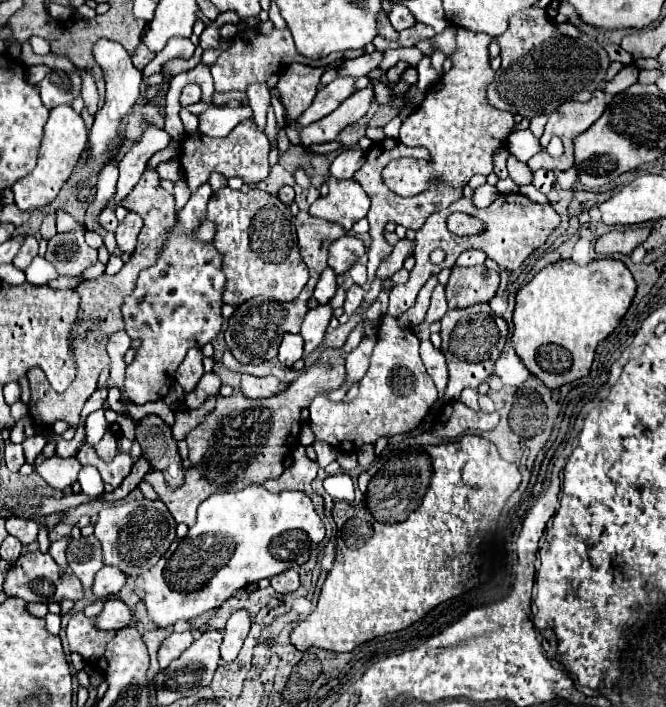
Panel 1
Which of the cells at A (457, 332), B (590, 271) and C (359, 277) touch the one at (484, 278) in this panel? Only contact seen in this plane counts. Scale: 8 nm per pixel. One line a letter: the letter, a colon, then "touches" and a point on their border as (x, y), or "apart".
A: touches (469, 306)
B: apart
C: apart

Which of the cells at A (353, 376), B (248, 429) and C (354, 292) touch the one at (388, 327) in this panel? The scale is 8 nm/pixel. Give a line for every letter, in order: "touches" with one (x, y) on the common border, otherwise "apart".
A: touches (369, 358)
B: touches (316, 395)
C: apart

